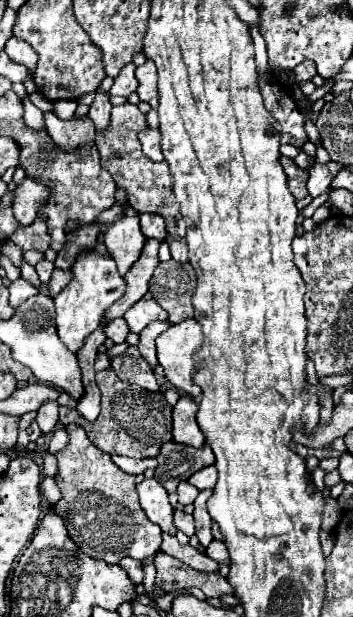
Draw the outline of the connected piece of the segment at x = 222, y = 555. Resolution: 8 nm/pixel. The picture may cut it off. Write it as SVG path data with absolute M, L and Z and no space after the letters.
M212 540L212 544L206 548L206 554L216 560L216 562L224 562L224 564L230 564L230 558L228 558L228 550L226 550L226 544L224 542L218 542L218 540Z

